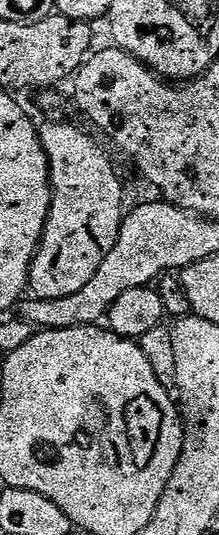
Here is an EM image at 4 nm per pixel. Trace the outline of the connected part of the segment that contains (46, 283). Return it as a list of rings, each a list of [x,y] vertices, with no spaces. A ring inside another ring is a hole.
[[[47,120],[44,123],[44,126],[38,127],[38,132],[49,164],[51,207],[39,250],[31,261],[29,290],[36,298],[57,300],[61,296],[73,296],[73,292],[81,292],[81,288],[85,288],[85,284],[93,280],[97,268],[101,268],[101,260],[105,260],[105,256],[113,252],[113,244],[117,244],[125,205],[123,206],[123,182],[119,179],[110,156],[95,143],[96,135],[86,134],[81,127],[74,126],[71,120]]]

